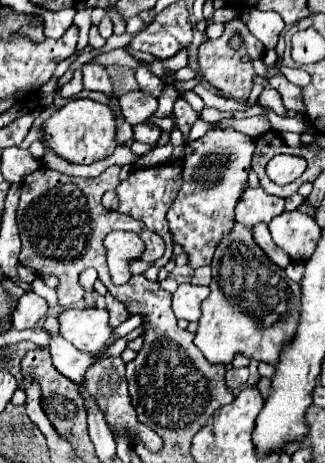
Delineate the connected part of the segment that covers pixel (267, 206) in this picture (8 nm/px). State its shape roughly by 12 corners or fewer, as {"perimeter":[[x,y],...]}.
{"perimeter":[[244,188],[236,222],[254,226],[284,212],[284,198]]}

